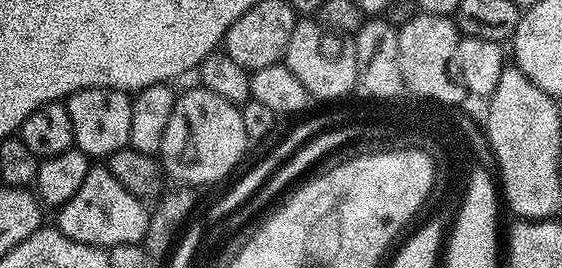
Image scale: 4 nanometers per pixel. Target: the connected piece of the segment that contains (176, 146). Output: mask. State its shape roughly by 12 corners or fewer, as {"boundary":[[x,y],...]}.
{"boundary":[[195,85],[176,98],[158,158],[198,189],[249,148],[239,107]]}

